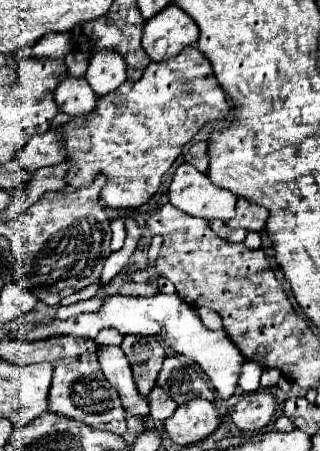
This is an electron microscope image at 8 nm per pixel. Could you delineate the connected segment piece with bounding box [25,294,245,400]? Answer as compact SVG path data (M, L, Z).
M155 294L149 298L143 296L109 296L103 306L97 312L87 312L87 314L79 314L75 318L67 318L67 320L53 320L53 322L41 322L39 326L33 326L25 340L29 342L37 342L37 340L45 340L51 336L79 336L79 338L95 338L99 334L99 330L103 328L115 328L121 334L159 334L163 340L169 340L169 346L177 352L177 354L185 354L187 358L191 358L195 364L201 366L201 370L209 376L215 392L219 398L229 398L235 388L237 388L237 380L241 374L241 364L245 362L245 358L239 354L239 348L227 338L225 330L221 332L213 332L209 328L203 326L199 314L195 312L195 308L187 306L177 294Z

